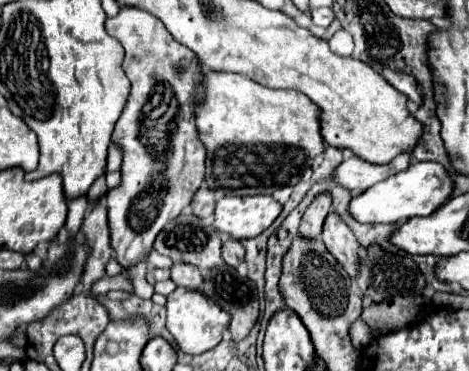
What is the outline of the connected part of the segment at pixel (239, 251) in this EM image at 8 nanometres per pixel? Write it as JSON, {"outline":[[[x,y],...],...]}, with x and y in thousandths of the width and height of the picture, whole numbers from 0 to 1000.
{"outline":[[[501,644],[480,650],[475,666],[471,666],[471,677],[475,677],[475,698],[480,698],[480,709],[493,714],[493,720],[505,720],[505,714],[518,704],[518,687],[522,687],[518,660],[514,660],[510,650],[501,650]]]}

